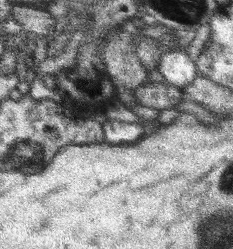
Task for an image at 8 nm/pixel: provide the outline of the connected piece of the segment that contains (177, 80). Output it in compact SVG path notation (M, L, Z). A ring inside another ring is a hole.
M175 49L163 54L158 62L157 71L163 75L165 83L180 89L198 78L197 64L185 49Z

